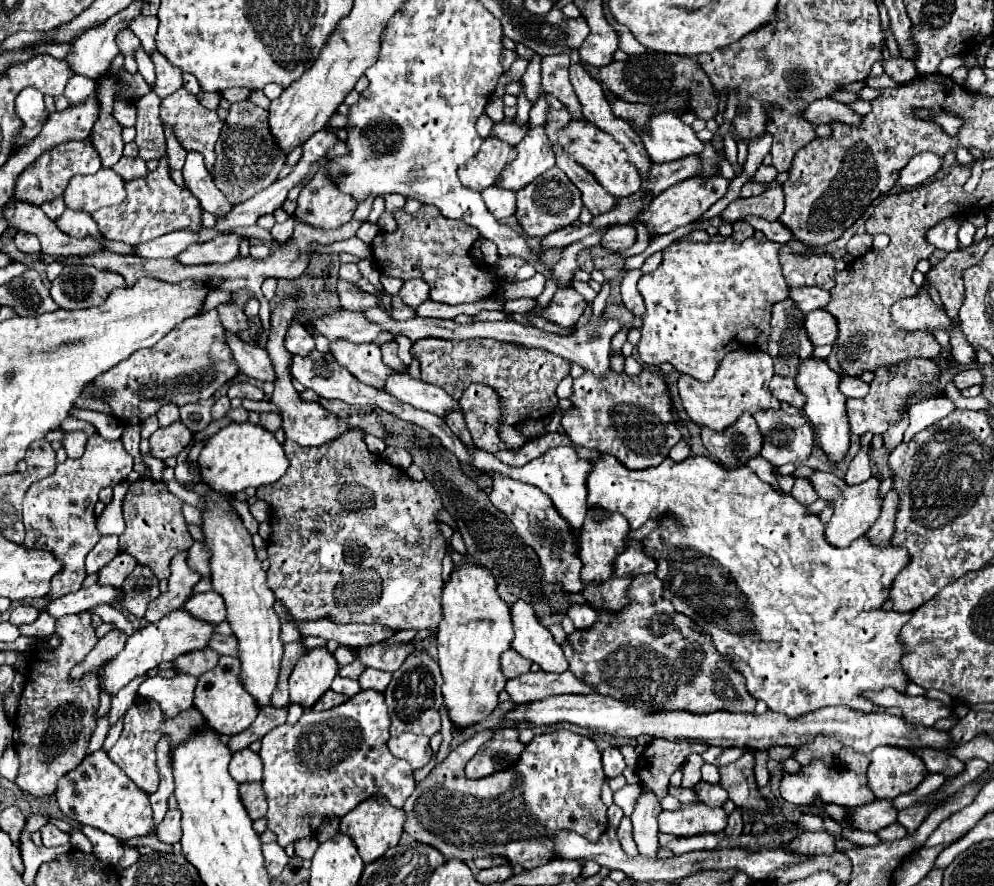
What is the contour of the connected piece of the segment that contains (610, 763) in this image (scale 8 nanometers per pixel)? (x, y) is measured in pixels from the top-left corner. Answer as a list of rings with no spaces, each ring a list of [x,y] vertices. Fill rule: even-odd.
[[[607,748],[603,750],[603,768],[605,768],[605,776],[607,778],[617,778],[623,774],[623,770],[627,768],[625,758],[621,756],[619,748]]]

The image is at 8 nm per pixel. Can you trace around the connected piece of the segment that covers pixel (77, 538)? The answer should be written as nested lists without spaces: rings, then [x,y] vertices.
[[[99,434],[89,436],[85,452],[77,460],[65,460],[57,464],[55,472],[29,486],[23,498],[23,524],[25,524],[25,546],[53,552],[63,562],[63,570],[53,576],[51,590],[45,598],[55,600],[69,592],[77,592],[87,576],[85,558],[89,550],[101,540],[95,528],[95,504],[97,494],[105,486],[115,486],[125,480],[133,470],[133,456],[129,456],[123,444],[107,442]]]

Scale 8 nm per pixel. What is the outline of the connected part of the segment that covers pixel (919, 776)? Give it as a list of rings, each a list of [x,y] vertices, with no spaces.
[[[875,748],[869,758],[867,780],[875,798],[897,798],[899,794],[913,790],[927,774],[921,758],[905,748]]]

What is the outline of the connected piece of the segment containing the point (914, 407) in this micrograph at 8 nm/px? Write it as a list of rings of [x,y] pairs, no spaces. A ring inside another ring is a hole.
[[[943,394],[933,396],[933,398],[925,398],[921,402],[915,402],[907,408],[909,412],[909,428],[905,430],[905,438],[903,442],[909,442],[913,434],[925,430],[927,426],[939,422],[941,418],[945,418],[949,412],[953,412],[955,406],[951,400],[947,400]]]

